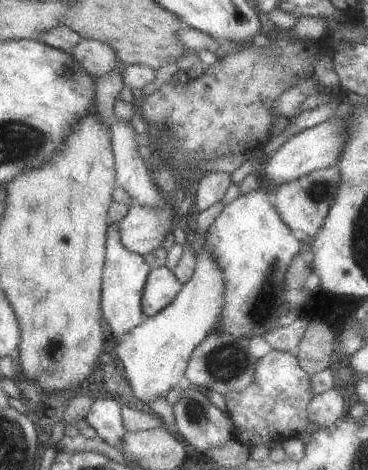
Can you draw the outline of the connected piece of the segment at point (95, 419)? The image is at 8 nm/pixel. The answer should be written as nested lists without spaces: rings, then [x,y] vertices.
[[[104,396],[95,400],[85,417],[98,433],[98,437],[116,449],[121,448],[125,436],[121,411],[122,406],[116,400]]]

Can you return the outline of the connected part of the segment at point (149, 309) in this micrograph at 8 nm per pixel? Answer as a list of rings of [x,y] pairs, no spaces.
[[[166,266],[151,269],[142,294],[142,311],[146,318],[158,315],[167,308],[182,291],[182,286]]]

